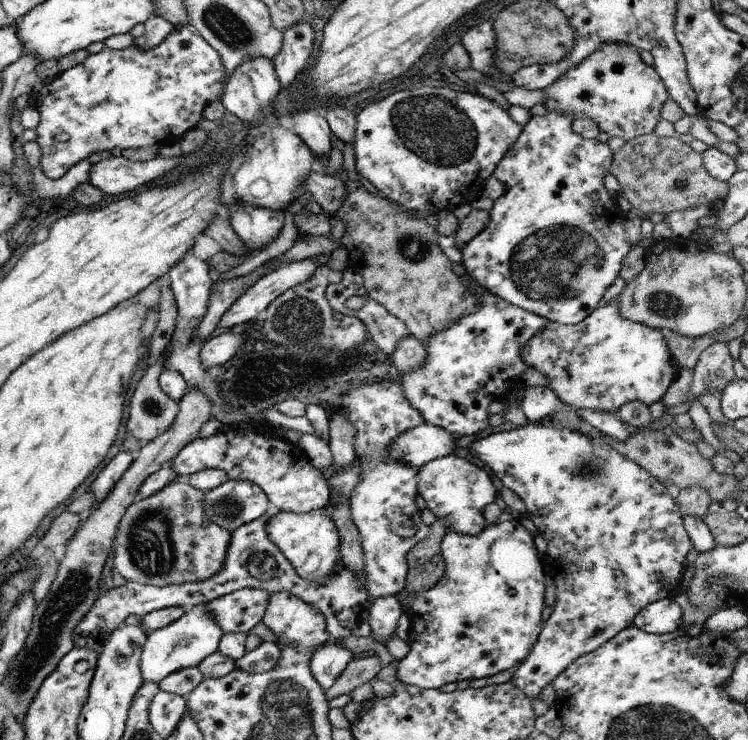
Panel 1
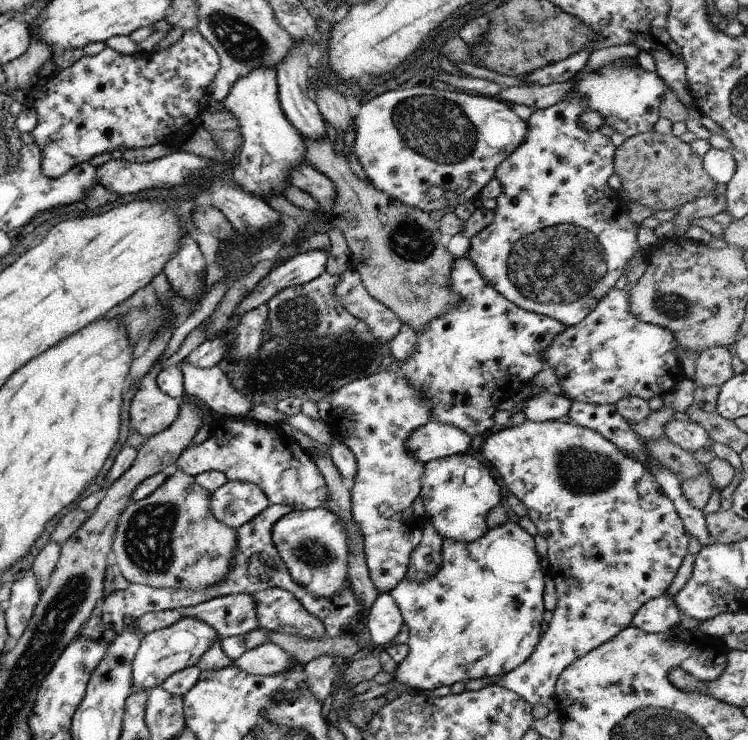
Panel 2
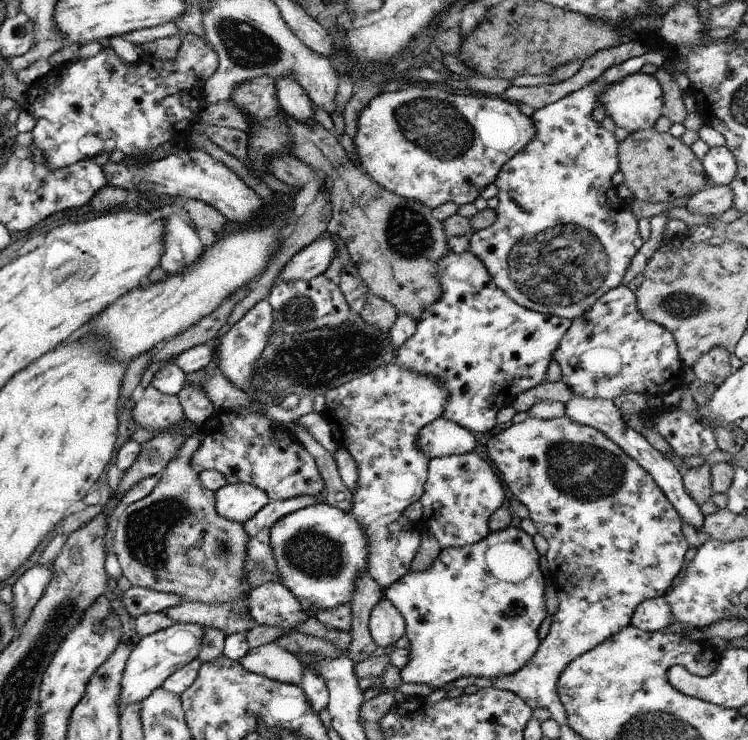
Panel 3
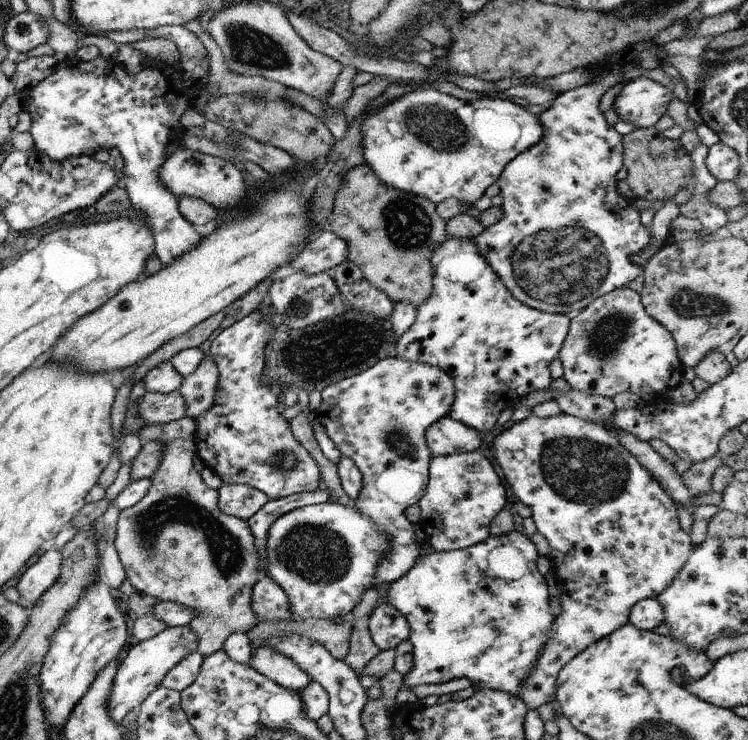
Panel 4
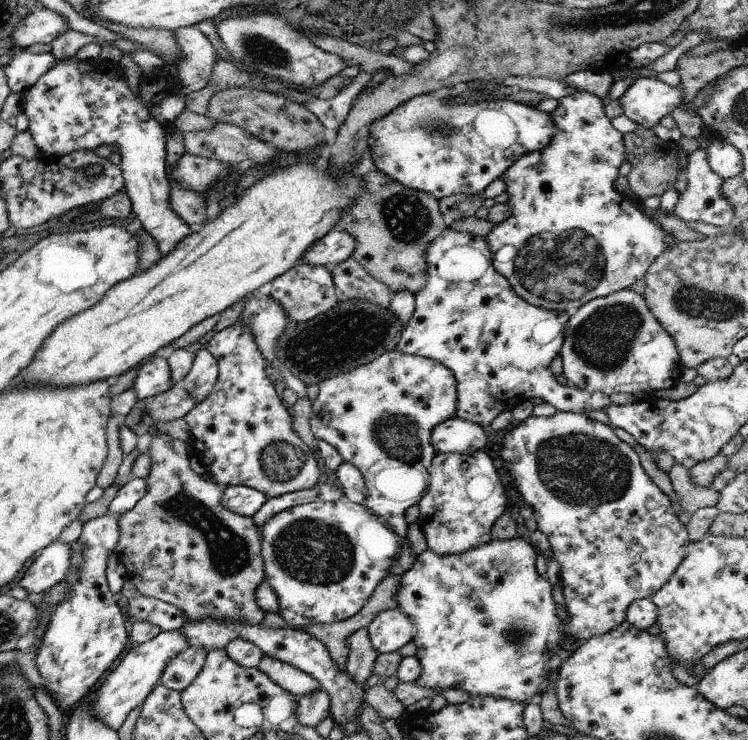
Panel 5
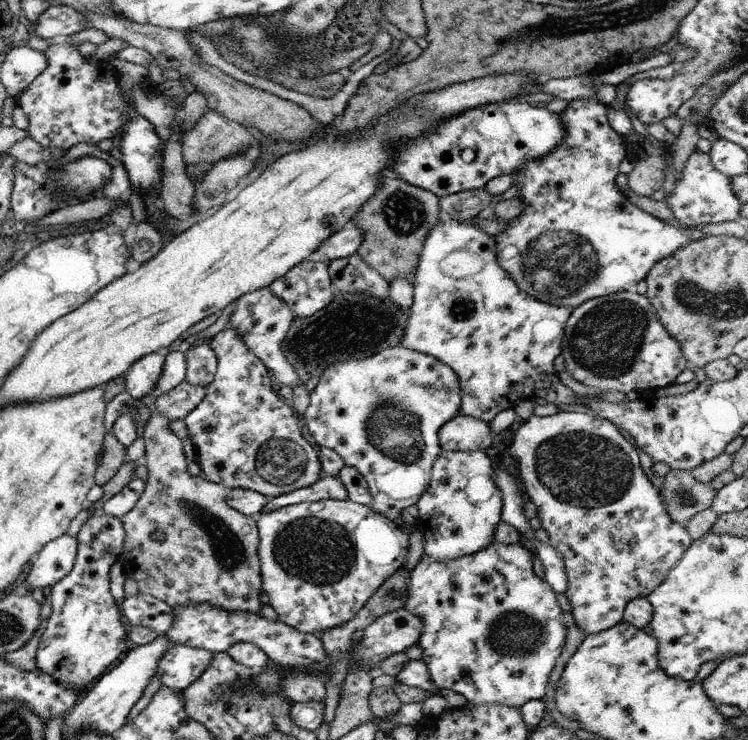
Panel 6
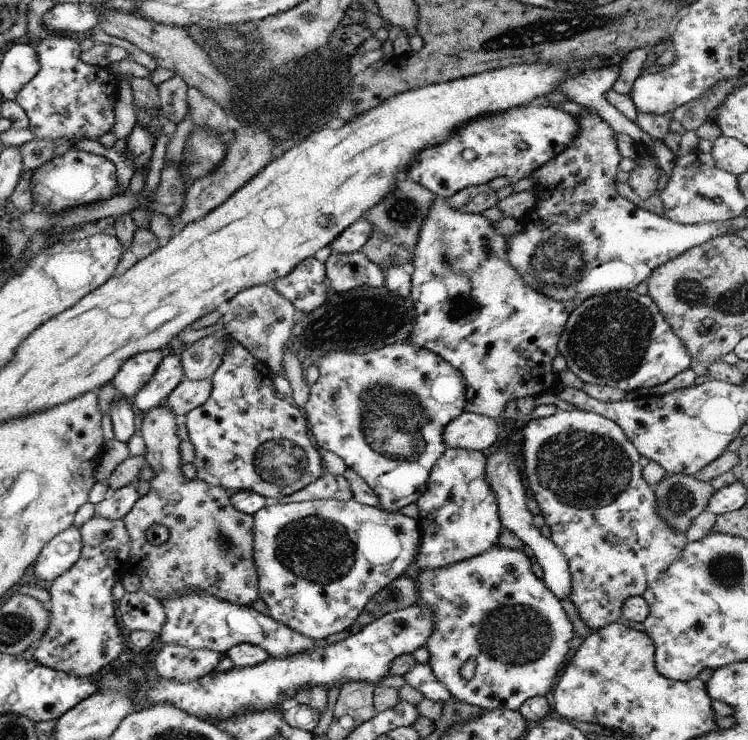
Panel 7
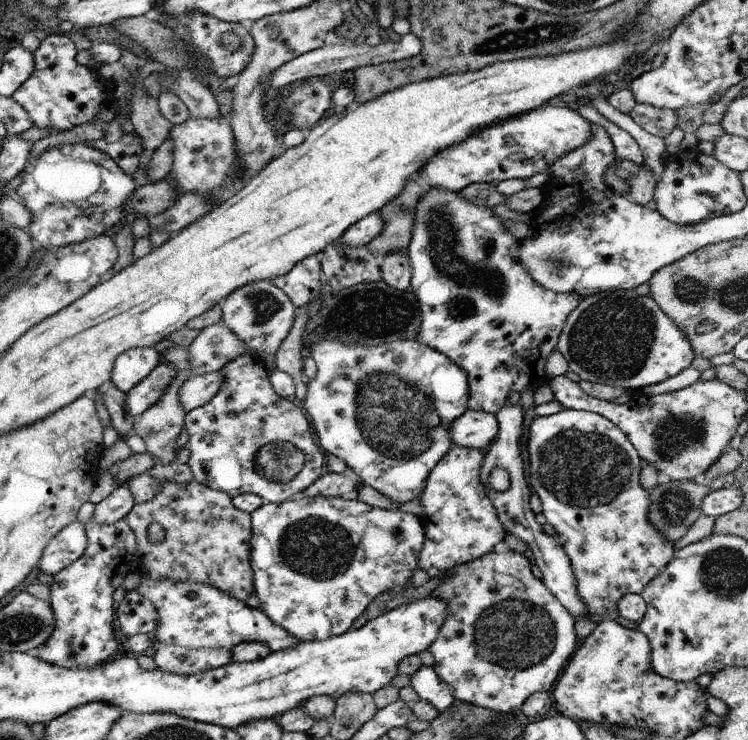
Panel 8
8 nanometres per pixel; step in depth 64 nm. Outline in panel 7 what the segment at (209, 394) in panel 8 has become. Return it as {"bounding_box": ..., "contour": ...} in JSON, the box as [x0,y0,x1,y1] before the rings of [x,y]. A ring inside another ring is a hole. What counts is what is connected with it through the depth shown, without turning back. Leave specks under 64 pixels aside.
{"bounding_box":[163,376,211,419],"contour":[[[211,376],[201,380],[183,378],[163,400],[163,406],[182,419],[190,410],[202,405],[211,392]]]}

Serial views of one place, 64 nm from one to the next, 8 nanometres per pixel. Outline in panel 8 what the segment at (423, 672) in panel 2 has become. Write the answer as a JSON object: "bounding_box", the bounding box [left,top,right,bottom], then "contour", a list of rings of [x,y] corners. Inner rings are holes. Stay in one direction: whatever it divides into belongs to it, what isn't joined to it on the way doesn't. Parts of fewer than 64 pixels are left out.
{"bounding_box":[430,548,579,715],"contour":[[[499,548],[467,564],[445,571],[443,580],[431,590],[430,598],[447,602],[443,624],[431,642],[432,670],[443,680],[453,698],[461,703],[517,715],[531,694],[548,693],[579,645],[574,620],[565,608],[531,573],[527,558],[517,552]]]}

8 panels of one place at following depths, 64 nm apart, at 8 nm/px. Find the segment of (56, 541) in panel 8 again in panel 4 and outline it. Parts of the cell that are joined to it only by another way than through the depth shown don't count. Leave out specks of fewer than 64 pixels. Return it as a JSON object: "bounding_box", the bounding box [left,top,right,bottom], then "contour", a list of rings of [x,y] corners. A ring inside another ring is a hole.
{"bounding_box":[15,545,61,606],"contour":[[[50,545],[44,549],[43,555],[33,563],[17,580],[15,588],[19,592],[20,600],[25,606],[32,606],[45,590],[59,576],[61,572],[61,550],[55,550]]]}

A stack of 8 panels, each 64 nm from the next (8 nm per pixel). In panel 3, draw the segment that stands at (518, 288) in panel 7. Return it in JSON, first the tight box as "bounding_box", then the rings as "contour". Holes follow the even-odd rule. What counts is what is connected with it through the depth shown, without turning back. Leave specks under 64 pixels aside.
{"bounding_box":[395,248,705,534],"contour":[[[471,248],[461,253],[447,250],[437,262],[435,278],[439,282],[441,296],[435,304],[431,304],[431,308],[421,314],[421,318],[416,321],[415,332],[405,338],[403,344],[395,350],[395,363],[411,372],[433,376],[445,384],[449,398],[440,418],[455,422],[471,433],[485,434],[495,426],[494,419],[499,409],[510,406],[517,395],[529,388],[545,383],[545,372],[553,358],[553,352],[571,321],[515,304],[503,290],[495,286]],[[575,396],[574,400],[565,402],[563,406],[565,406],[565,415],[571,422],[591,426],[599,430],[603,436],[609,438],[618,448],[621,448],[629,458],[633,458],[652,477],[657,486],[659,486],[661,492],[665,494],[669,503],[675,508],[677,514],[679,514],[680,520],[685,522],[685,524],[689,524],[699,534],[698,531],[702,530],[705,517],[699,512],[699,507],[695,504],[693,498],[685,492],[682,477],[679,475],[675,464],[671,460],[667,460],[663,454],[653,448],[638,432],[627,428],[625,422],[621,420],[622,415],[617,411],[611,400]]]}

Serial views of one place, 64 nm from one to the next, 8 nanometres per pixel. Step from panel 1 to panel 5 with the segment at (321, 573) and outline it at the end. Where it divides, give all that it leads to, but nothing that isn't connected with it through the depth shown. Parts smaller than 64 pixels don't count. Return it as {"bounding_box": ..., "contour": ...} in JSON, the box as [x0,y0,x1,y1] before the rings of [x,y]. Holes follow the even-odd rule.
{"bounding_box":[260,498,403,628],"contour":[[[341,498],[339,501],[316,501],[293,506],[273,514],[261,524],[260,552],[262,581],[275,592],[279,612],[287,627],[305,628],[309,624],[333,624],[351,618],[363,608],[375,586],[387,576],[389,566],[399,556],[403,540],[381,518],[367,512],[361,504]]]}

